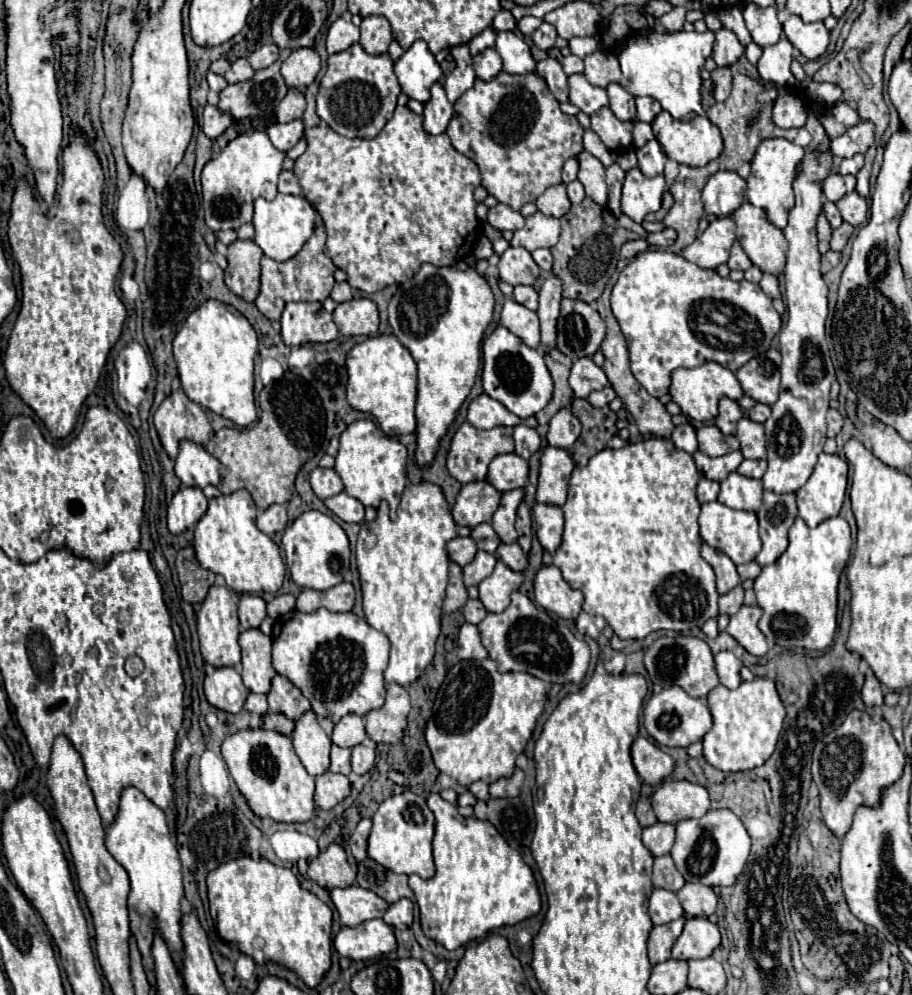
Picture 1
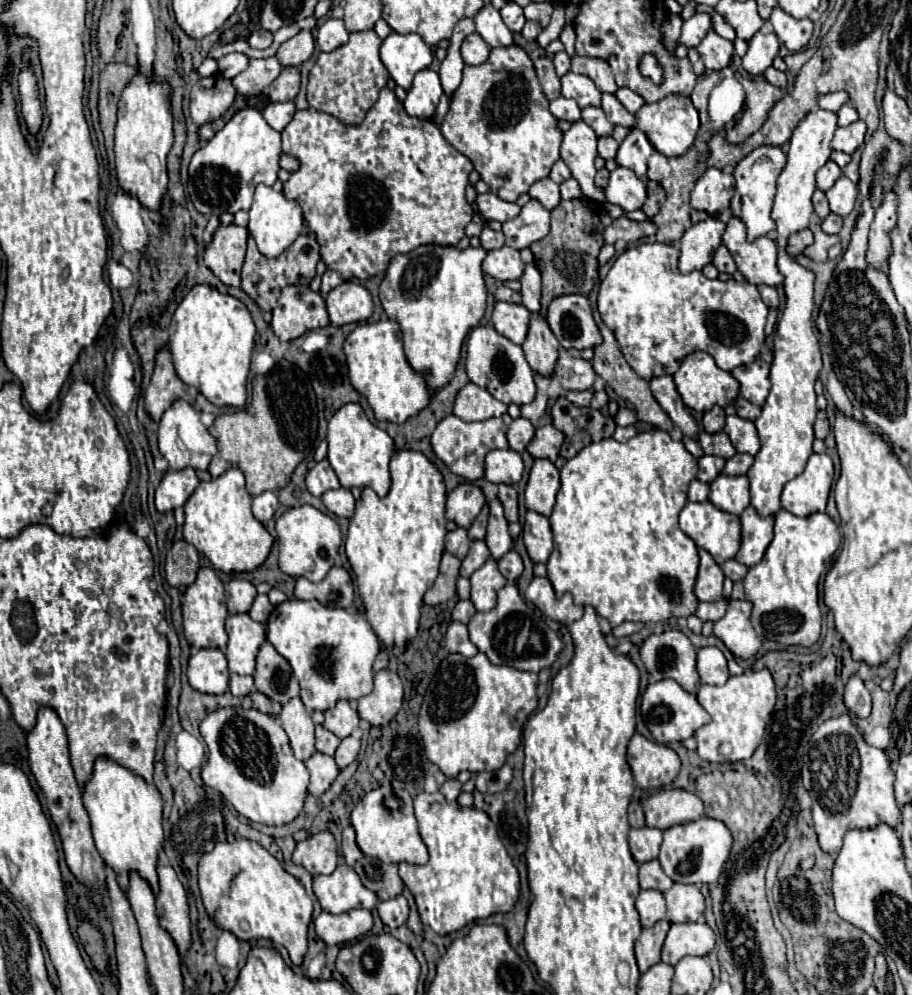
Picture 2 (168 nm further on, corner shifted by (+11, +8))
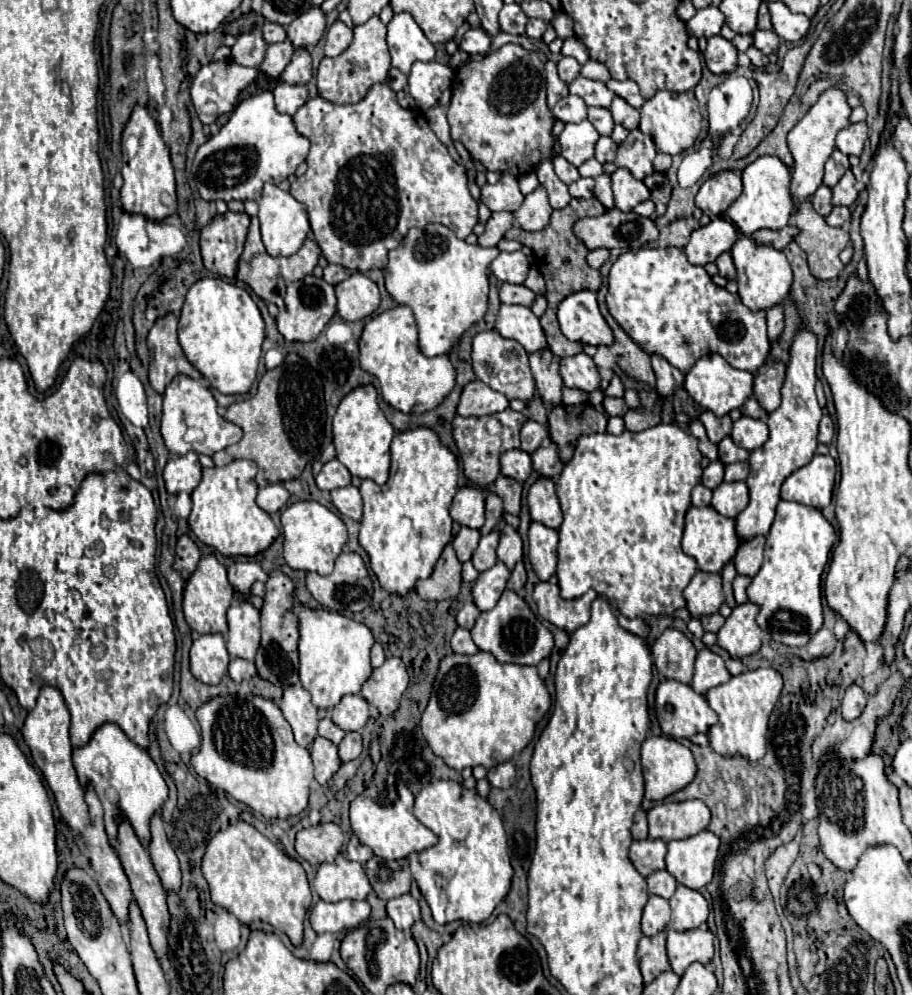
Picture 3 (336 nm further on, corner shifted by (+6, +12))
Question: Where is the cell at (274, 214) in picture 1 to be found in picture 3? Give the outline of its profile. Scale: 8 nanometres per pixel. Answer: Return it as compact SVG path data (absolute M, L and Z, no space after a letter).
M267 183L263 187L263 195L259 199L259 221L261 221L261 235L263 243L269 255L279 255L279 257L289 257L293 255L299 245L303 245L307 233L309 233L309 221L307 221L307 207L299 203L291 193L281 191L277 185Z

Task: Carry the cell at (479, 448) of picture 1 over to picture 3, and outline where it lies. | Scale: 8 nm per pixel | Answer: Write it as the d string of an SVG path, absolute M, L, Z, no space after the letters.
M507 407L501 413L489 415L489 417L461 417L461 415L457 415L453 419L453 439L457 443L457 449L459 449L459 455L463 461L465 477L471 483L475 483L479 487L487 487L499 477L499 457L501 457L501 453L519 447L519 429L525 419L527 417L523 413L513 411L511 407Z

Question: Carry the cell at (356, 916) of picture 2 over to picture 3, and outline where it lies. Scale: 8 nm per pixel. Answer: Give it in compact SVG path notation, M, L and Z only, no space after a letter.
M319 901L313 905L309 921L317 933L341 933L343 929L357 929L363 921L369 919L369 913L371 905L367 901Z

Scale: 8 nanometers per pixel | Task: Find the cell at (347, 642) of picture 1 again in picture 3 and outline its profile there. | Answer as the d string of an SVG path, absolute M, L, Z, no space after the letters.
M299 601L293 603L291 613L299 619L299 677L303 687L311 693L313 705L331 709L343 695L359 693L373 673L369 653L375 639L371 629L351 617L327 609L311 609Z

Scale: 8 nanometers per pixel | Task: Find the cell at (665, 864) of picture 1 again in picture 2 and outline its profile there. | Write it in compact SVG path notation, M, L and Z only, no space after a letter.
M656 859L640 865L640 887L642 889L658 889L664 893L666 889L670 889L670 885L672 885L672 879L662 871Z

